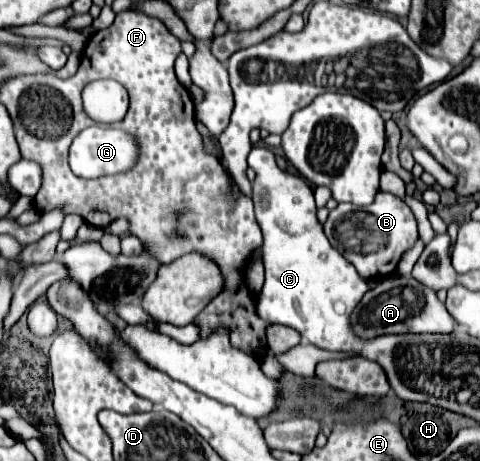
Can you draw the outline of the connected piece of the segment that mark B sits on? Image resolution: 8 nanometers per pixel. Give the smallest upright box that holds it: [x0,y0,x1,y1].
[323,192,417,278]

